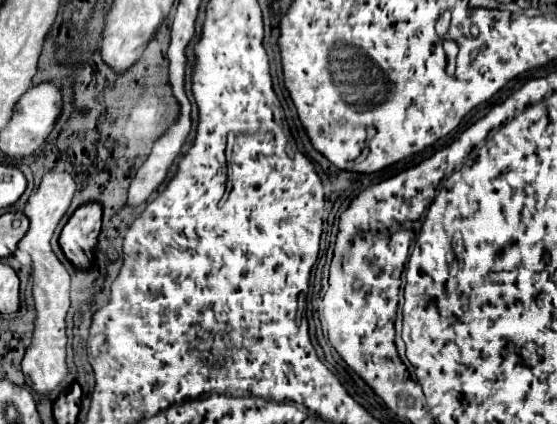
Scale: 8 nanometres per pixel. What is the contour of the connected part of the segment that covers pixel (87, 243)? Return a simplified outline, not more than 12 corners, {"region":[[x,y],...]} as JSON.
{"region":[[99,203],[83,205],[61,231],[67,261],[93,267],[101,233]]}

